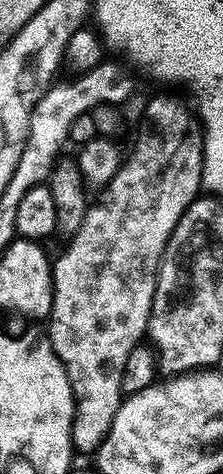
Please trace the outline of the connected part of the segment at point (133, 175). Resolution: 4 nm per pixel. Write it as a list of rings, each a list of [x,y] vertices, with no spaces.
[[[155,96],[148,102],[147,109],[143,112],[143,121],[139,124],[139,133],[135,136],[135,145],[131,148],[131,154],[126,155],[126,158],[122,161],[122,167],[117,170],[112,180],[98,193],[99,201],[96,204],[94,201],[88,207],[80,229],[66,241],[67,249],[59,257],[56,255],[53,260],[51,270],[53,302],[51,303],[51,315],[49,317],[49,323],[51,323],[49,335],[57,358],[65,366],[65,374],[71,383],[71,393],[75,396],[75,417],[71,427],[71,442],[76,453],[96,453],[109,434],[110,427],[113,426],[114,416],[125,399],[122,390],[122,376],[126,368],[126,359],[129,358],[130,351],[147,336],[147,323],[153,306],[153,294],[155,293],[155,283],[157,282],[159,263],[163,257],[163,251],[181,218],[181,214],[185,214],[185,210],[200,196],[203,188],[203,130],[196,113],[188,105],[187,108],[175,96]]]

